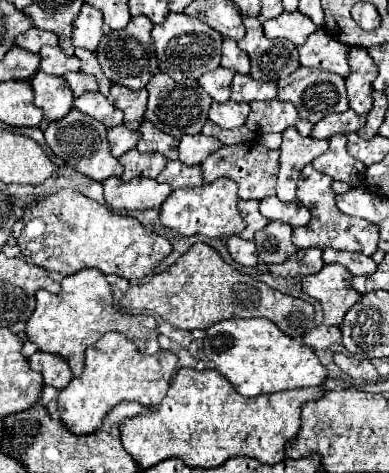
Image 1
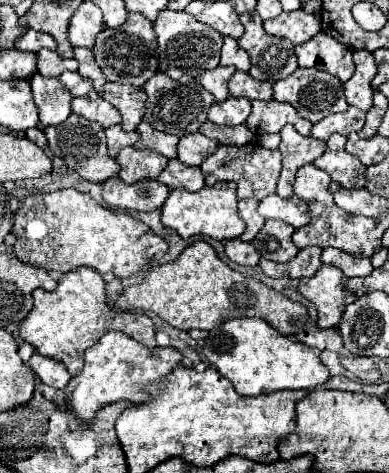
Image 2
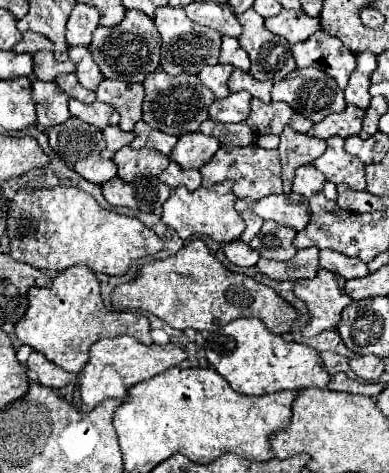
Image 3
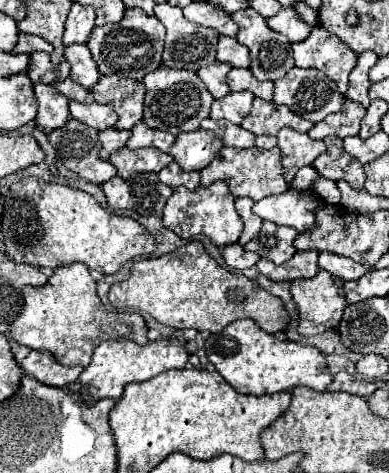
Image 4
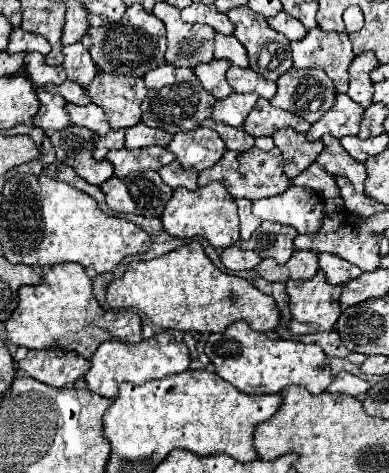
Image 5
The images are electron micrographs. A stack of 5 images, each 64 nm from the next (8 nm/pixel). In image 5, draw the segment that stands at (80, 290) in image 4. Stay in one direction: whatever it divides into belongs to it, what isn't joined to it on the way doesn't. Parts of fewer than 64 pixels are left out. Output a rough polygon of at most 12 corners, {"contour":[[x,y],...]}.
{"contour":[[80,264],[18,290],[16,346],[90,360],[100,342],[140,342],[142,322],[104,310]]}

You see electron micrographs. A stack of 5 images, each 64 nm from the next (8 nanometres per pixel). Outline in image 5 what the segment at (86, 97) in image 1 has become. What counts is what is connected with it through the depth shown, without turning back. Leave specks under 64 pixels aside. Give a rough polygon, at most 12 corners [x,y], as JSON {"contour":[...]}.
{"contour":[[66,104],[70,124],[98,136],[110,130],[104,110],[96,104]]}

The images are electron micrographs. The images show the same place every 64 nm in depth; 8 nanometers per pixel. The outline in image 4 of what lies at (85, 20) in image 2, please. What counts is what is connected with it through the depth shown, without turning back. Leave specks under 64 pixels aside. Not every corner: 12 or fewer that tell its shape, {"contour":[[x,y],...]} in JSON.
{"contour":[[74,2],[66,18],[64,46],[86,44],[96,14]]}

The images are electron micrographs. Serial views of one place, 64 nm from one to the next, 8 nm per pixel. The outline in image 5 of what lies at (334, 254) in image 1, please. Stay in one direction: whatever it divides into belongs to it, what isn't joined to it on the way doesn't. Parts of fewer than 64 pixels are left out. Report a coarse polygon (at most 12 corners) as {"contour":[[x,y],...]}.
{"contour":[[320,254],[326,282],[344,284],[362,274],[360,268],[332,254]]}

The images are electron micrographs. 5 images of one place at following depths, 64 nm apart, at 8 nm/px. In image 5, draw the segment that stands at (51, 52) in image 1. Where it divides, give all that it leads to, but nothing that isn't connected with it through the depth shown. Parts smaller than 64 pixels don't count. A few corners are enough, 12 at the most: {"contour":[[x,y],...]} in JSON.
{"contour":[[30,52],[24,58],[28,78],[36,86],[66,80],[62,66],[48,66],[44,56]]}

